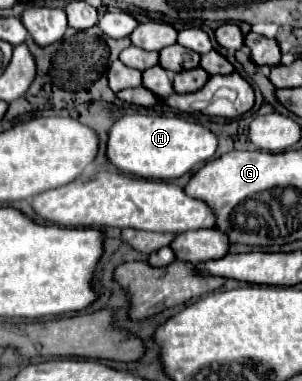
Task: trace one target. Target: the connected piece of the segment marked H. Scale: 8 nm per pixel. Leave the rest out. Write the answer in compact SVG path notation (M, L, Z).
M124 115L118 119L108 137L106 155L120 171L144 179L176 179L188 173L198 163L214 157L218 137L200 123L190 123L182 117L152 117L152 115Z

